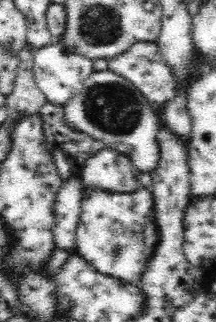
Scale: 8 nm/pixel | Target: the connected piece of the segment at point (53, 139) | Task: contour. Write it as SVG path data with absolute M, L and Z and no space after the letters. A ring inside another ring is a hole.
M45 103L39 109L38 115L43 120L43 145L54 153L55 167L62 183L72 176L79 176L83 165L91 156L107 149L103 141L70 130L64 122L62 105Z

